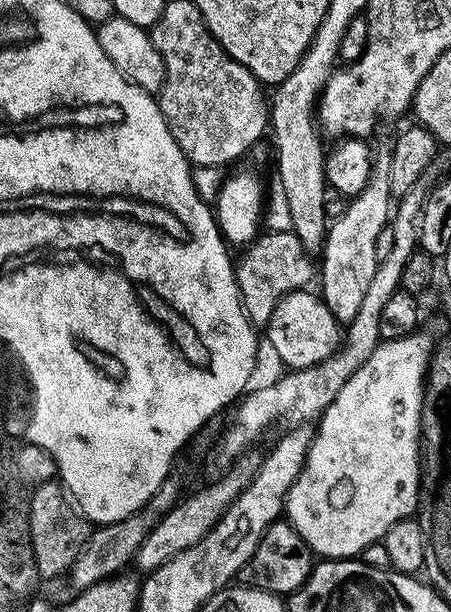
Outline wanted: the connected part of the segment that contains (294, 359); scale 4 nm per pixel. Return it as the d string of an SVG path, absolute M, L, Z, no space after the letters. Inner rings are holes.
M308 289L295 291L280 298L264 329L275 355L289 370L308 370L318 361L332 355L342 341L340 324L330 313L321 296L310 292Z

